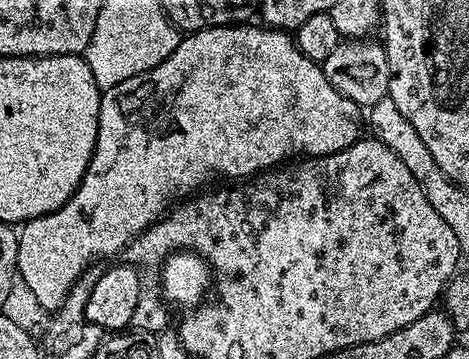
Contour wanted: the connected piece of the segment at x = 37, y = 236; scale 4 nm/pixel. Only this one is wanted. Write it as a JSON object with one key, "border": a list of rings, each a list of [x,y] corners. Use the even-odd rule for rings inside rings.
{"border":[[[217,26],[185,35],[174,50],[174,54],[170,54],[170,58],[166,58],[166,62],[162,62],[134,78],[126,78],[126,82],[118,82],[118,86],[103,89],[100,97],[100,125],[96,135],[96,145],[82,182],[76,188],[74,195],[57,212],[51,212],[33,220],[25,220],[18,232],[16,270],[19,283],[22,282],[28,287],[29,294],[36,299],[38,307],[45,308],[45,313],[51,314],[62,306],[62,302],[68,296],[68,291],[76,285],[77,280],[85,275],[84,271],[99,256],[112,256],[118,251],[121,253],[128,244],[142,235],[151,224],[156,223],[173,205],[193,195],[197,190],[211,185],[213,183],[211,180],[216,175],[232,176],[228,178],[247,178],[257,172],[283,165],[289,158],[325,156],[326,154],[334,154],[338,150],[346,150],[346,146],[361,139],[361,105],[338,94],[338,90],[334,90],[334,86],[330,86],[323,67],[317,61],[306,58],[306,54],[302,54],[302,50],[298,50],[295,39],[287,31],[267,26],[244,27],[248,26]]]}

